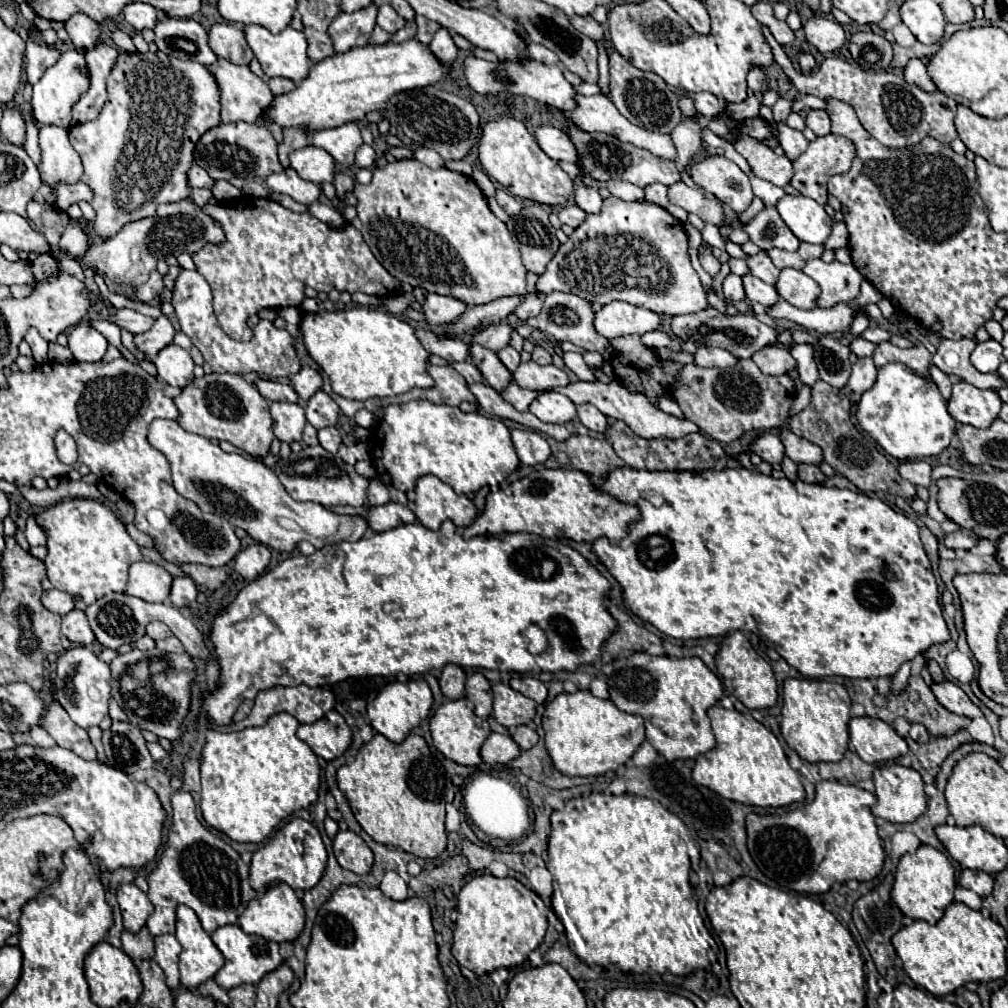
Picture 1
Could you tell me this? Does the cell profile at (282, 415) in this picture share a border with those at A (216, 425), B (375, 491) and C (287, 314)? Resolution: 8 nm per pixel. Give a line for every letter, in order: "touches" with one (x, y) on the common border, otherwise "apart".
A: touches (271, 419)
B: apart
C: apart

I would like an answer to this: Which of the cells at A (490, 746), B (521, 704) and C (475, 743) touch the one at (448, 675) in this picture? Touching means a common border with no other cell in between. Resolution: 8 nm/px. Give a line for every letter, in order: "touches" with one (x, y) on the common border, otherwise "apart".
A: apart
B: apart
C: touches (455, 698)

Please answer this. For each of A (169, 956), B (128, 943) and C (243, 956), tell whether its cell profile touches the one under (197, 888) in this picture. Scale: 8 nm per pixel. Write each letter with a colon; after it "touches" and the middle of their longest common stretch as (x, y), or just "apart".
A: touches (164, 933)
B: touches (149, 931)
C: touches (223, 926)

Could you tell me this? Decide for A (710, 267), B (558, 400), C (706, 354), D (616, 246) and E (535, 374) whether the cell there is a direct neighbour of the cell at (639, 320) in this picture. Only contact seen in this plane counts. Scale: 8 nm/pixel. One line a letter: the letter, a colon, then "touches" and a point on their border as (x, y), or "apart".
A: apart
B: apart
C: apart
D: touches (635, 306)
E: apart

